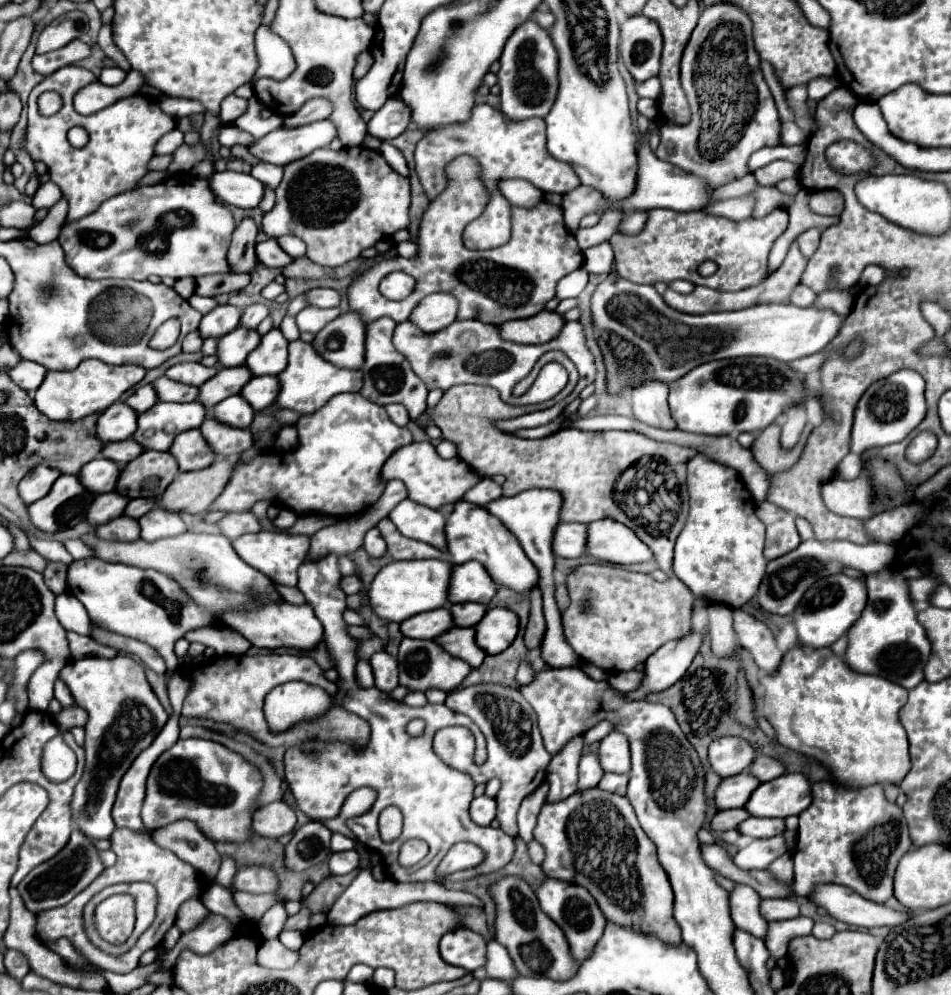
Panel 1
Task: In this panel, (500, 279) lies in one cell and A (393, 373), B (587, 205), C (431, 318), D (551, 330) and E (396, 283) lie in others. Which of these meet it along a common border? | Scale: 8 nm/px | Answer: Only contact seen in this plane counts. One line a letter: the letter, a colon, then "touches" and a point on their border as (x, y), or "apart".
A: touches (383, 317)
B: touches (564, 221)
C: touches (432, 294)
D: touches (520, 318)
E: touches (402, 298)

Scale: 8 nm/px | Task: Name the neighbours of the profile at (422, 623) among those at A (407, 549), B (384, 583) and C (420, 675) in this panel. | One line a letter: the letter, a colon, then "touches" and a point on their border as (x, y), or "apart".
A: apart
B: touches (423, 611)
C: touches (417, 638)

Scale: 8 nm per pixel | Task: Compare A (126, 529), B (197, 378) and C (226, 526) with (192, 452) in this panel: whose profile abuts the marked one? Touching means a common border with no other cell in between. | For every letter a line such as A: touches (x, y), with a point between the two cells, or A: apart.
A: apart
B: apart
C: apart

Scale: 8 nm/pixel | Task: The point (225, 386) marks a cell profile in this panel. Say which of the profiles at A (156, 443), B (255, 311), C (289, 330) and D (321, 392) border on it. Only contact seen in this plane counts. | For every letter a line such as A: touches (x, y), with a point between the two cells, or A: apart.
A: touches (202, 404)
B: apart
C: apart
D: apart

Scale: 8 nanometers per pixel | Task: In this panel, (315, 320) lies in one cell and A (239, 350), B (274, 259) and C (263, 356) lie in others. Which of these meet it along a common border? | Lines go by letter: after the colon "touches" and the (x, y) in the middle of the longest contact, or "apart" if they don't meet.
A: apart
B: apart
C: apart

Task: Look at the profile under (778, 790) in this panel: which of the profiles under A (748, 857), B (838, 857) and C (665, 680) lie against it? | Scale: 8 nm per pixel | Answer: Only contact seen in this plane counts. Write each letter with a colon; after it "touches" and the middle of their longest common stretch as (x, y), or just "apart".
A: apart
B: touches (811, 800)
C: apart

